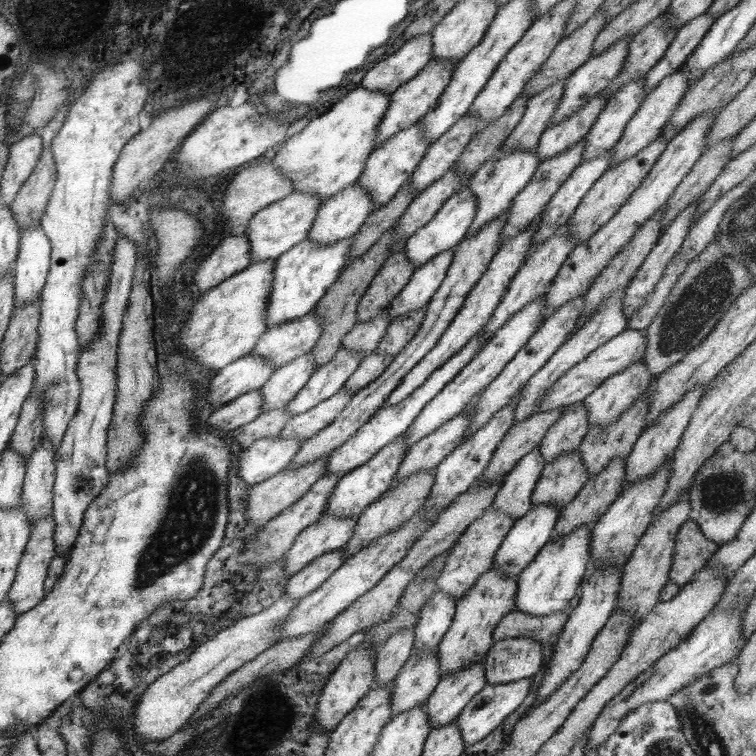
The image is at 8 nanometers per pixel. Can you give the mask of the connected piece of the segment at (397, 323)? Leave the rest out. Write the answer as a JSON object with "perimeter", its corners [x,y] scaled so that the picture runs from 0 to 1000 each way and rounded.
{"perimeter":[[[562,409],[542,411],[537,417],[524,419],[516,425],[508,447],[497,460],[497,466],[508,471],[524,471],[530,463],[549,447],[549,442],[557,433]]]}

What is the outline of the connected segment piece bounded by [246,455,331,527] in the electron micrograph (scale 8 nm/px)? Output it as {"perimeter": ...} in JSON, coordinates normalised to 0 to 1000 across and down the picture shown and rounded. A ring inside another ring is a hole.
{"perimeter":[[[429,602],[418,607],[415,612],[402,614],[399,618],[385,618],[372,623],[369,628],[333,643],[333,648],[325,651],[325,663],[328,663],[328,692],[339,697],[349,697],[360,685],[368,684],[368,680],[376,677],[378,672],[399,660],[402,653],[410,649],[410,646],[429,627],[433,627],[437,602]]]}

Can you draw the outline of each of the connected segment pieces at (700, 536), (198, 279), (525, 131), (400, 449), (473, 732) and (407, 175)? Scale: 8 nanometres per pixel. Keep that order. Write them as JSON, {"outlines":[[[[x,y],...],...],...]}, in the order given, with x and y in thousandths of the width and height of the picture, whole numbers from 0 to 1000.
{"outlines":[[[[914,687],[898,700],[893,713],[892,749],[888,771],[905,776],[915,771],[926,754],[934,750],[942,734],[952,725]]],[[[321,304],[298,313],[287,323],[269,348],[255,360],[254,378],[267,386],[290,380],[306,365],[332,351],[332,323]]],[[[745,103],[735,111],[729,111],[717,122],[698,131],[693,152],[667,187],[665,198],[671,198],[671,201],[680,201],[689,196],[709,198],[714,180],[726,168],[726,159],[738,146],[747,106],[749,103]]],[[[538,571],[534,575],[529,575],[516,583],[513,589],[509,589],[500,601],[495,602],[492,607],[480,612],[479,616],[471,618],[460,627],[450,632],[437,661],[434,661],[434,669],[431,669],[431,677],[429,683],[442,681],[442,684],[468,684],[468,681],[476,681],[481,673],[484,673],[492,665],[497,665],[497,661],[503,660],[516,646],[520,643],[521,630],[532,614],[532,606],[537,602],[540,591]]],[[[706,894],[697,898],[684,899],[672,905],[648,905],[646,903],[632,919],[627,921],[622,930],[614,935],[612,942],[601,954],[611,968],[612,979],[619,984],[632,983],[634,979],[643,976],[651,967],[655,967],[672,946],[683,942],[696,926],[701,915]]],[[[552,163],[545,169],[526,175],[513,184],[511,189],[491,201],[484,214],[480,230],[474,237],[475,243],[485,251],[493,267],[493,275],[503,275],[505,271],[522,262],[529,247],[544,238],[544,233],[553,225],[554,216],[565,204],[569,187],[560,175],[558,163]]]]}

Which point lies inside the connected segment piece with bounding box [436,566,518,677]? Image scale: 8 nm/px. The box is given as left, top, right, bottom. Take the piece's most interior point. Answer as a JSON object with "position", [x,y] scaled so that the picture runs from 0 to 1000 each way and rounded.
{"position":[623,840]}

